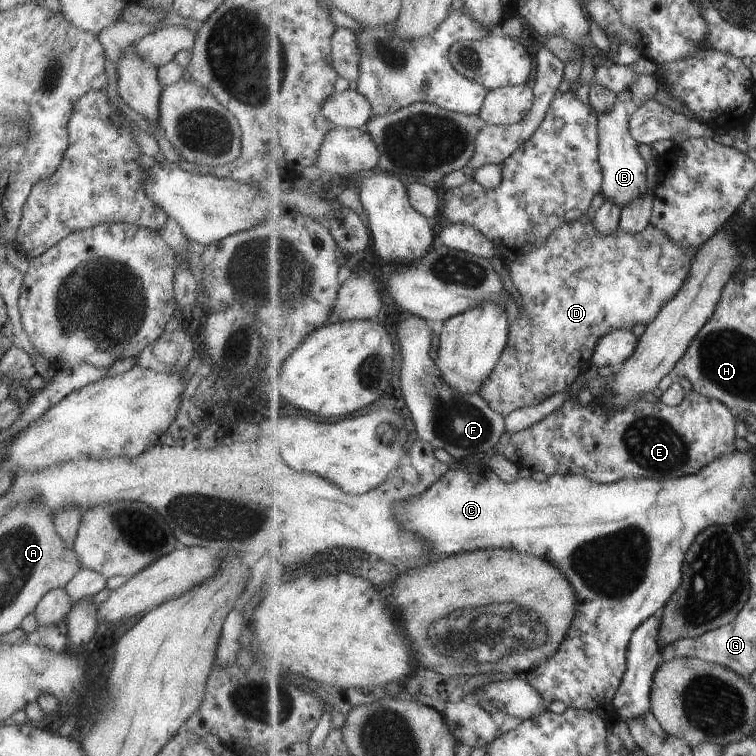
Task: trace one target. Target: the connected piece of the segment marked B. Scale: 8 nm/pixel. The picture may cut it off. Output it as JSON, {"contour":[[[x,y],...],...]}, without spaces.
{"contour":[[[623,101],[608,113],[599,113],[600,118],[600,163],[604,171],[602,194],[607,201],[621,208],[629,205],[634,199],[643,197],[647,192],[647,164],[639,152],[639,141],[633,138],[630,131],[632,106]]]}

